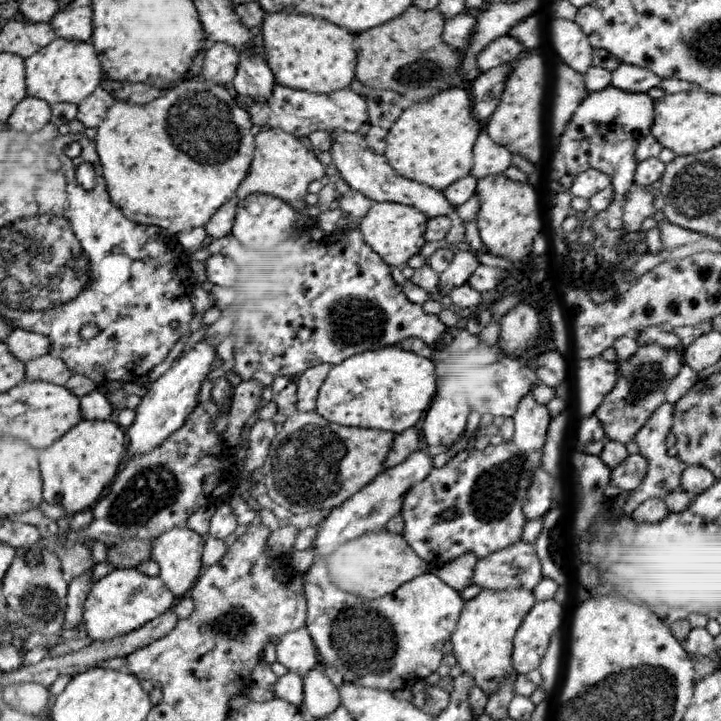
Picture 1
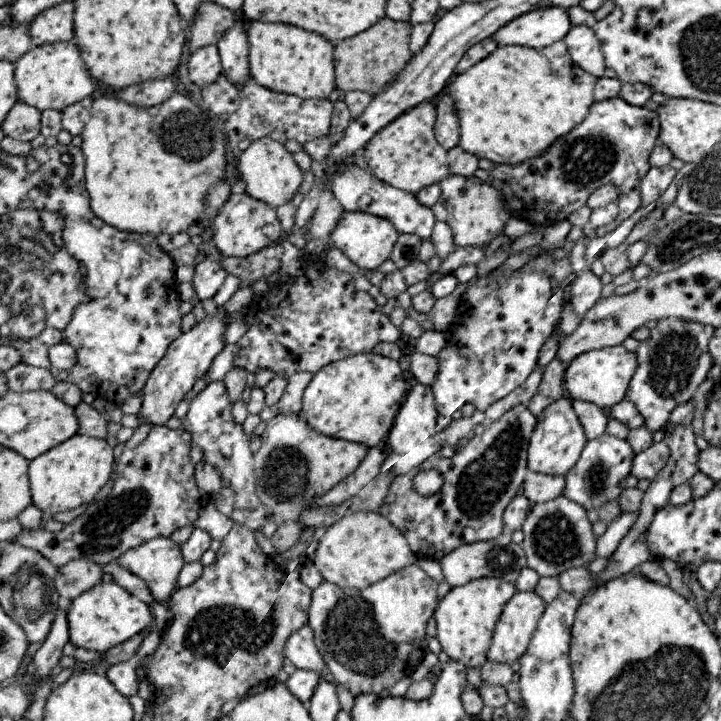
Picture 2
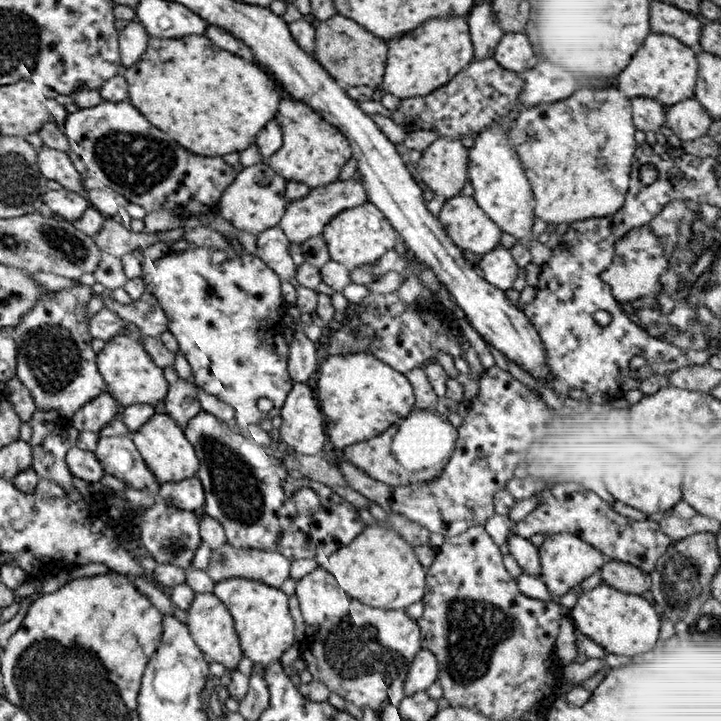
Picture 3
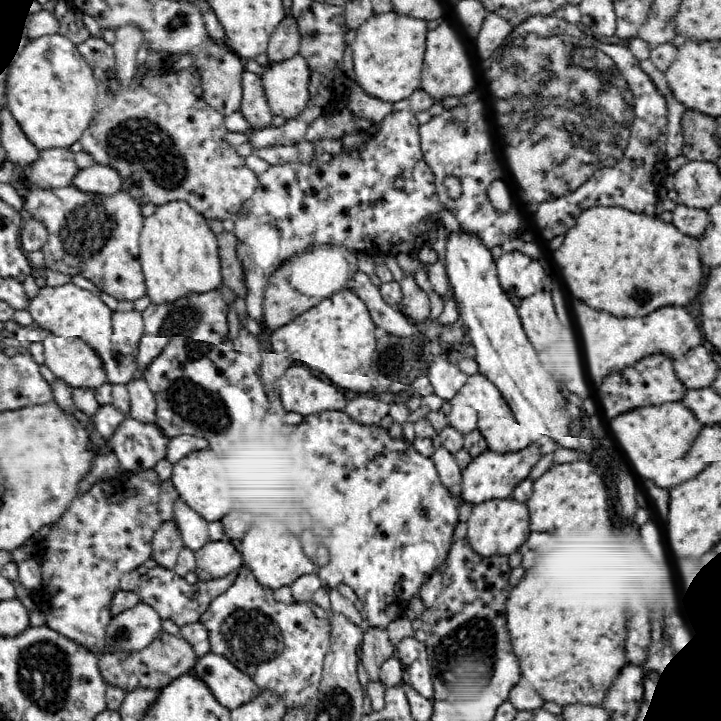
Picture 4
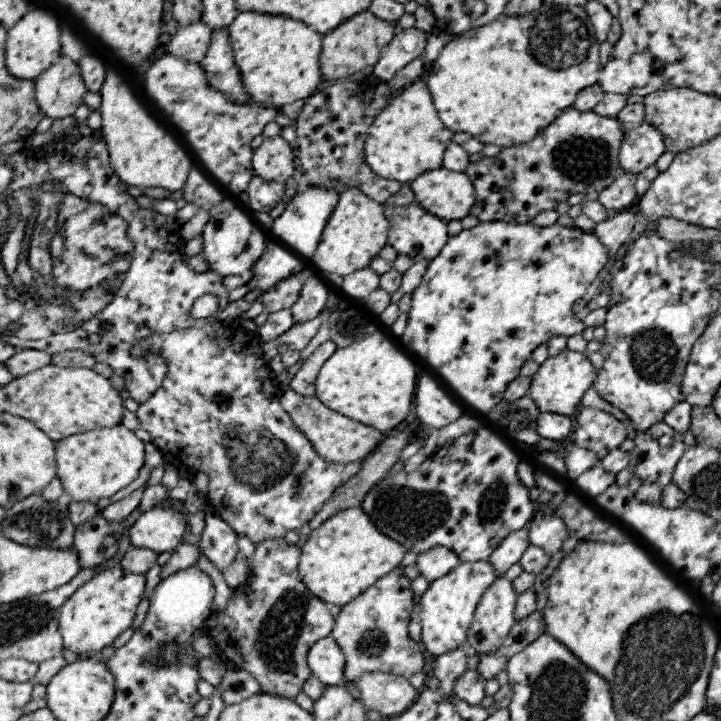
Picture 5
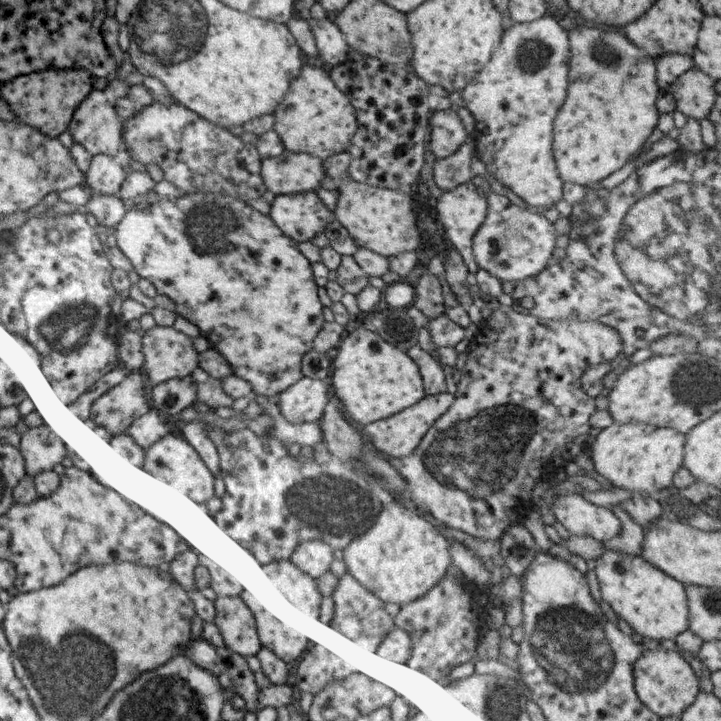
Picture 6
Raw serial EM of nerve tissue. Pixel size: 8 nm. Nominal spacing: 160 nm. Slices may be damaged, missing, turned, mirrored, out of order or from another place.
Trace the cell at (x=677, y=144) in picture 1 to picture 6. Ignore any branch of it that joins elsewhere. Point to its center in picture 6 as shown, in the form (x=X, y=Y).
(x=46, y=100)

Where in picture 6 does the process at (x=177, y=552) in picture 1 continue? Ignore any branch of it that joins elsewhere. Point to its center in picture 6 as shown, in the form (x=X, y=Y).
(x=580, y=518)

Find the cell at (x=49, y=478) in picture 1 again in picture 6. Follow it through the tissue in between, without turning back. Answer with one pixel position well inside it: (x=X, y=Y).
(x=640, y=458)

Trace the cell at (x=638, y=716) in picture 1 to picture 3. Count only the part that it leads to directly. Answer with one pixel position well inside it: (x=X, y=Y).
(x=74, y=666)

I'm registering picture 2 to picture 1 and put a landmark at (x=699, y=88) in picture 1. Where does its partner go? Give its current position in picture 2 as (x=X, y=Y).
(x=709, y=98)

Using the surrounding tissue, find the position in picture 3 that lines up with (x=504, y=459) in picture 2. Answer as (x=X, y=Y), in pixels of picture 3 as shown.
(x=220, y=461)

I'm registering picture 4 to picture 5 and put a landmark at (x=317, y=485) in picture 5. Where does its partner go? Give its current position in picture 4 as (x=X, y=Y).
(x=259, y=253)

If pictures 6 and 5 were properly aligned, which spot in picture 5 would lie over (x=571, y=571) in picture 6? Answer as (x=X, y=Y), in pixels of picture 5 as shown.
(x=168, y=582)

